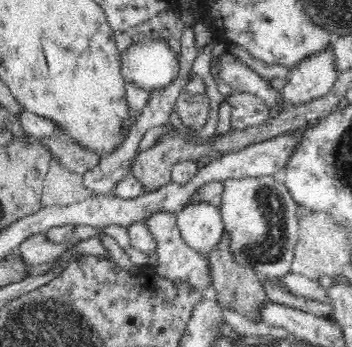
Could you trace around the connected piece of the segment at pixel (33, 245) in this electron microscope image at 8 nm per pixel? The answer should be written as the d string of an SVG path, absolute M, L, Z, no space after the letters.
M38 232L28 240L19 244L16 253L20 254L26 265L38 265L56 261L64 252L76 245L80 240L73 239L69 242L50 242L45 232Z

